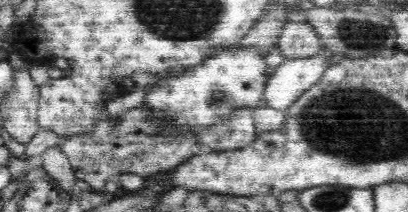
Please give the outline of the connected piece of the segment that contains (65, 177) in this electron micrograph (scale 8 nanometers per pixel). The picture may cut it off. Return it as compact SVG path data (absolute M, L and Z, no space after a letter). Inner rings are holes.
M59 146L47 148L40 156L44 161L42 168L65 192L71 195L81 188L68 157L61 151Z

